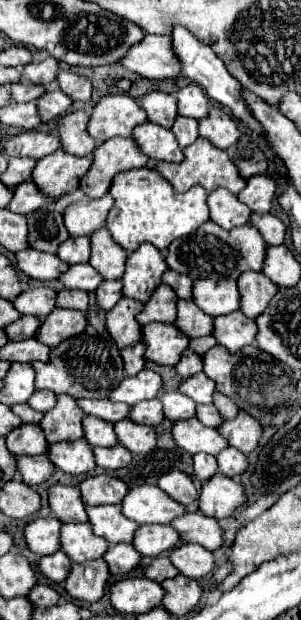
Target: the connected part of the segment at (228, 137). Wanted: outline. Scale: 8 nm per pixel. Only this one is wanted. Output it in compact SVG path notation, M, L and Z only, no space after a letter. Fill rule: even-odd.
M213 107L209 117L199 121L199 133L219 149L227 149L235 145L243 135L239 123L225 109L219 107Z

